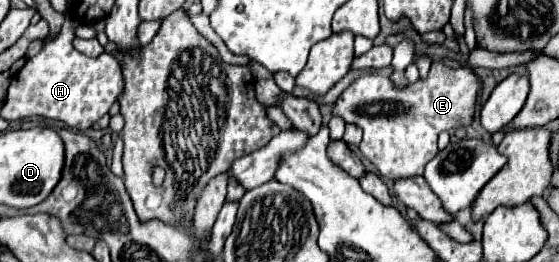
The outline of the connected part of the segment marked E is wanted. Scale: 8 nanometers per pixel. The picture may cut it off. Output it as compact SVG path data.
M432 63L428 79L420 79L398 91L386 77L362 75L350 83L332 107L332 115L362 129L362 155L380 171L382 177L398 181L424 173L428 161L438 155L436 139L442 131L466 127L472 123L476 95L482 81L470 69L450 69Z

